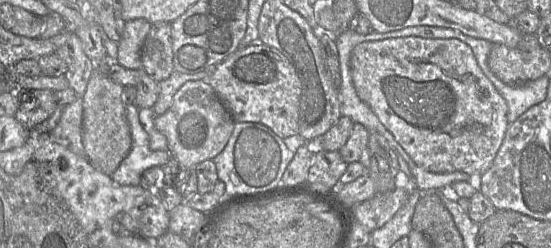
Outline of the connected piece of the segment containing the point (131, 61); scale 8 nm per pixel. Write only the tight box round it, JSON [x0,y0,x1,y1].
[118,19,152,70]

